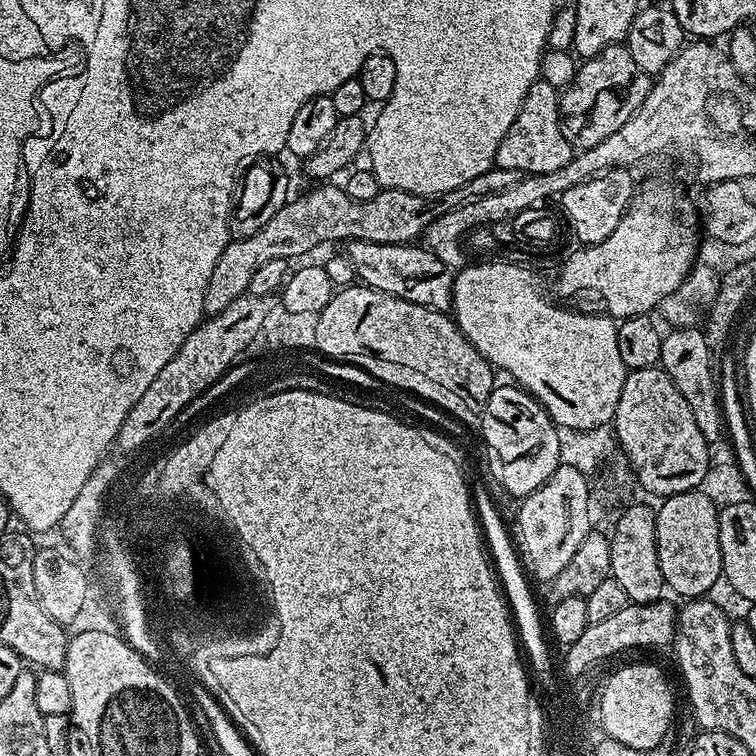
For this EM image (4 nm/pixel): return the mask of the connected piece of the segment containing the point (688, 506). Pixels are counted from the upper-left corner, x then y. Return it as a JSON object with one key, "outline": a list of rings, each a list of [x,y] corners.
{"outline":[[[701,490],[683,492],[667,497],[664,505],[656,508],[656,541],[658,542],[658,566],[662,566],[665,585],[673,588],[683,598],[704,598],[716,583],[722,580],[722,550],[718,546],[718,522],[720,508]]]}

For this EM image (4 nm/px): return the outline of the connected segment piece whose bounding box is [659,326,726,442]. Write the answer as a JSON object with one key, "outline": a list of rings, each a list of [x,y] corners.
{"outline":[[[696,326],[672,328],[665,331],[663,337],[659,367],[672,379],[674,386],[678,386],[678,394],[686,398],[686,406],[690,406],[690,414],[694,414],[694,422],[698,422],[698,430],[702,430],[705,438],[711,442],[723,437],[726,425],[718,391],[718,376],[703,331]]]}

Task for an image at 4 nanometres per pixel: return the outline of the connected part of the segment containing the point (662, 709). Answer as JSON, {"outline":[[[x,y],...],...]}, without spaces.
{"outline":[[[628,664],[618,669],[605,682],[598,701],[601,704],[601,728],[604,728],[606,736],[614,738],[614,742],[622,742],[622,746],[634,746],[634,750],[650,750],[665,743],[667,736],[664,735],[672,724],[672,688],[658,665]]]}

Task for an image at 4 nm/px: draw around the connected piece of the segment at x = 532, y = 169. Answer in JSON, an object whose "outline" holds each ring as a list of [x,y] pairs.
{"outline":[[[538,79],[526,94],[514,126],[506,130],[502,146],[498,146],[495,167],[502,170],[514,170],[521,174],[550,174],[550,170],[562,170],[570,162],[574,149],[560,129],[560,92],[550,82]]]}

